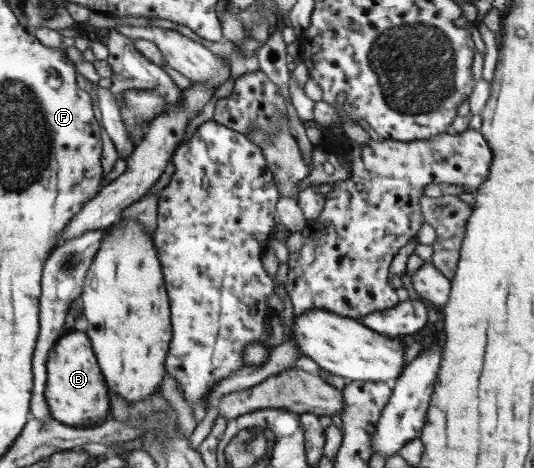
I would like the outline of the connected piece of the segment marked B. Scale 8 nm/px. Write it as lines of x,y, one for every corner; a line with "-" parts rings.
73,330
59,338
49,352
46,367
44,395
54,420
80,428
110,417
110,392
87,333

